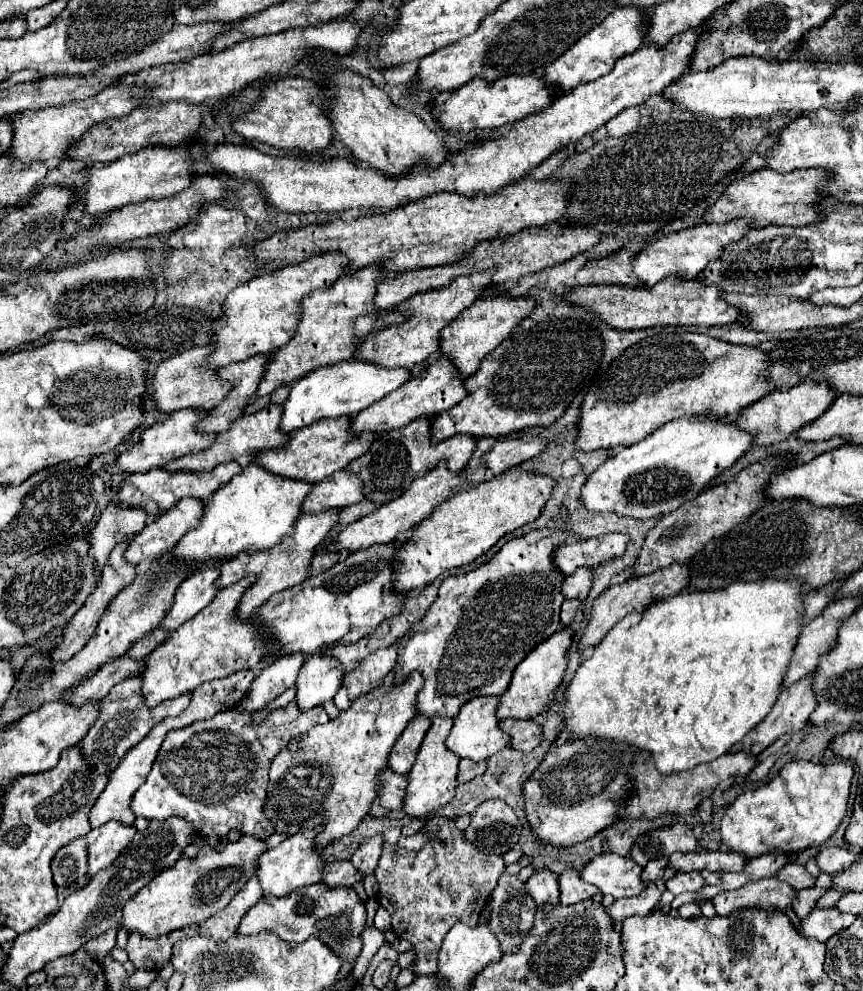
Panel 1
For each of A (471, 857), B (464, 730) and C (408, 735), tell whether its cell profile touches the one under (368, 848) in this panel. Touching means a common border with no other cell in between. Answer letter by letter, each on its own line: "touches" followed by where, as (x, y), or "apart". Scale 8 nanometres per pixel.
A: touches (380, 854)
B: apart
C: apart

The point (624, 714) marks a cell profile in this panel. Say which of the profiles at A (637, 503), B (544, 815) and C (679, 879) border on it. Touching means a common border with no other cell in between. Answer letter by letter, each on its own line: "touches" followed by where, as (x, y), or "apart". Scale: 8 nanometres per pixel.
A: apart
B: touches (604, 741)
C: apart

